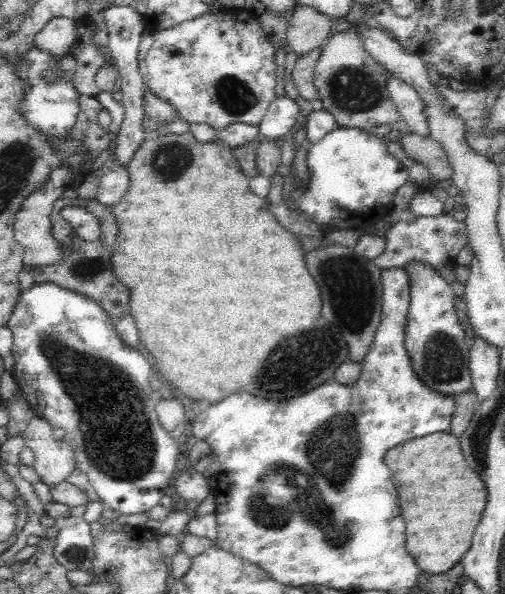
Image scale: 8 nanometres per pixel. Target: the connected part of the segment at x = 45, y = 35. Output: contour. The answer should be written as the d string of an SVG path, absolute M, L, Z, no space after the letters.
M53 18L34 38L35 48L55 58L69 53L69 46L78 38L76 22L66 18Z

